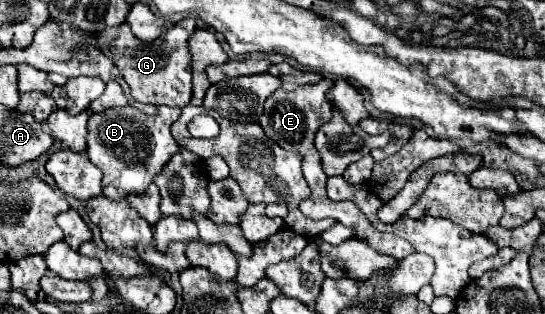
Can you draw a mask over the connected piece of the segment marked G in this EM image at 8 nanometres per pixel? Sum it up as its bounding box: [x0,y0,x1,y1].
[86,18,196,108]

